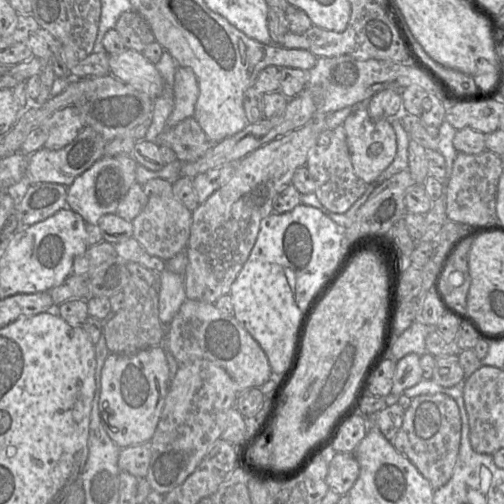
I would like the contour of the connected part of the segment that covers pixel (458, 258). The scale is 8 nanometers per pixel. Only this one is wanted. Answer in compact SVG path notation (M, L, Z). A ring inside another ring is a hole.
M457 248L449 258L440 283L446 301L459 311L467 308L467 297L471 285L468 260L469 251Z

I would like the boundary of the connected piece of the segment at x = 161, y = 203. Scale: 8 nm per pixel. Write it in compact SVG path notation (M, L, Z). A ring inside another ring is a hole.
M155 178L143 184L147 202L140 214L131 222L133 225L133 238L148 254L163 261L168 261L178 253L186 250L192 225L192 211L188 210L174 196L172 183Z

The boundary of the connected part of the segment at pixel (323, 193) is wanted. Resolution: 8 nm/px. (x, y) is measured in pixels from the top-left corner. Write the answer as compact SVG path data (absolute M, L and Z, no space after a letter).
M339 125L333 130L328 147L316 145L311 149L306 167L314 179L317 198L324 207L333 213L347 212L367 189L367 184L354 171L343 125Z

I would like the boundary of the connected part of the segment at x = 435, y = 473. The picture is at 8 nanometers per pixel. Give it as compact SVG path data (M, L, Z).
M437 393L419 395L411 399L410 406L404 411L402 425L391 443L398 452L415 465L435 490L446 484L451 478L460 448L460 440L461 419L458 405L450 396Z

